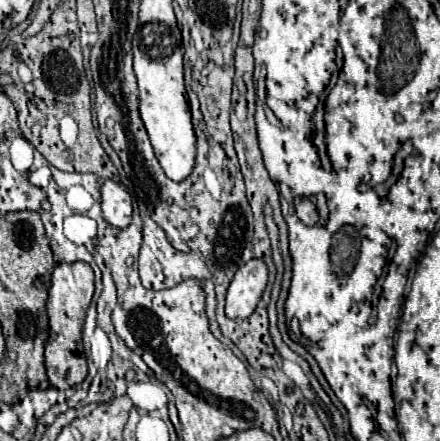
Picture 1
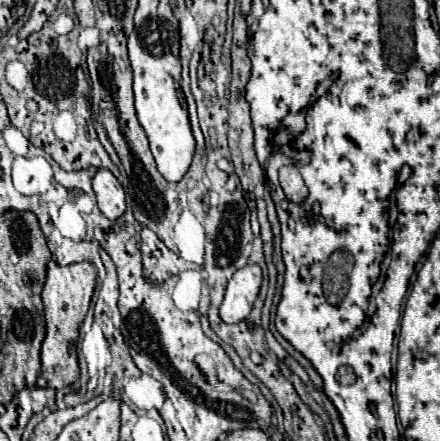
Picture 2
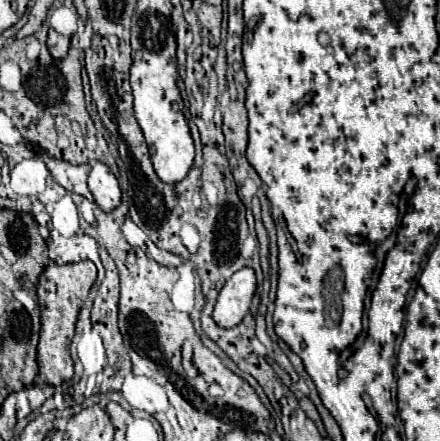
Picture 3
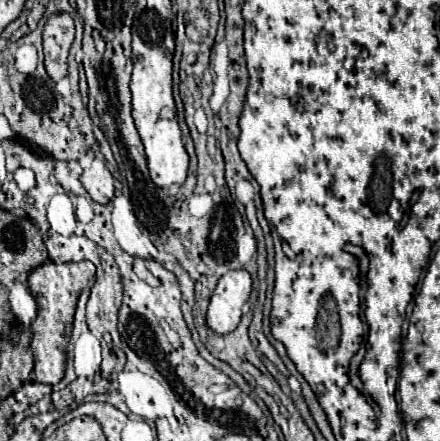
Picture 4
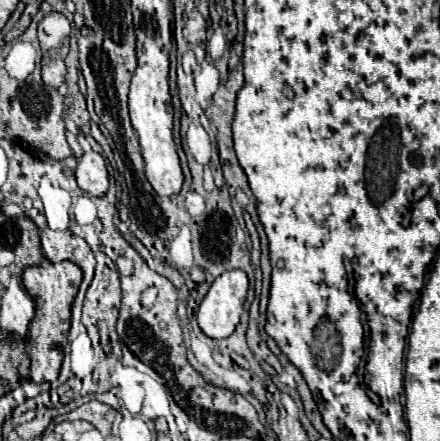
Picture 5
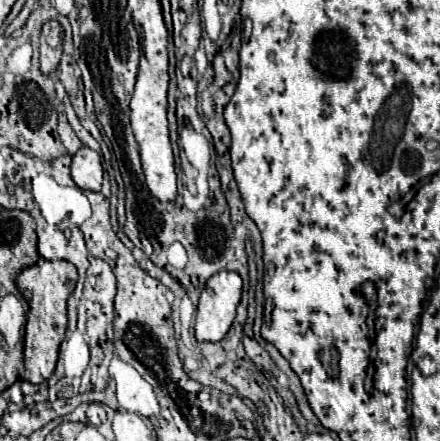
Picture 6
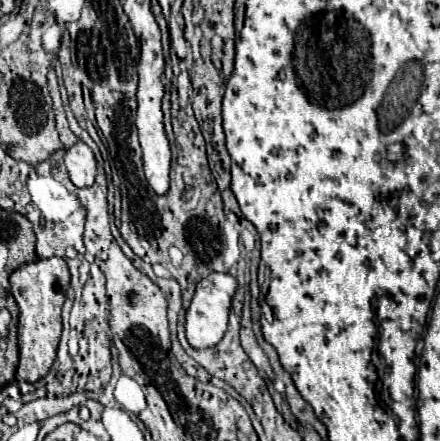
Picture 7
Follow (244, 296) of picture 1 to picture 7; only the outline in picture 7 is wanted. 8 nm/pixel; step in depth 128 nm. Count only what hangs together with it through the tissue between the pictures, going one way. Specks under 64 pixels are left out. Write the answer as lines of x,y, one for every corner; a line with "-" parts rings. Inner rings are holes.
212,272
202,282
198,282
196,294
186,312
186,338
194,348
210,348
222,340
228,328
228,314
230,314
230,304
236,288
238,288
238,282
234,276
218,274
218,272

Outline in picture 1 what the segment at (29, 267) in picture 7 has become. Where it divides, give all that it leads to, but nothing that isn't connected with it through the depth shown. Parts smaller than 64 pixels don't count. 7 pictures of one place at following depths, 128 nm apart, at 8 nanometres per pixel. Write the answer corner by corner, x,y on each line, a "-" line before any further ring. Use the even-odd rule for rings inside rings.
86,262
58,264
52,274
52,286
48,292
49,338
45,345
45,367
50,384
58,390
72,388
84,382
88,374
88,362
82,346
82,326
86,310
94,294
94,272

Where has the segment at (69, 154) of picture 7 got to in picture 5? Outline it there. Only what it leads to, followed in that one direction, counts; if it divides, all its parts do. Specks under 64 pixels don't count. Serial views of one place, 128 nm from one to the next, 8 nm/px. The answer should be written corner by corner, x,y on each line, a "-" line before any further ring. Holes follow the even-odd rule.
96,152
84,154
78,160
76,182
90,196
102,198
108,192
108,170
106,170
104,158
100,154
96,154

